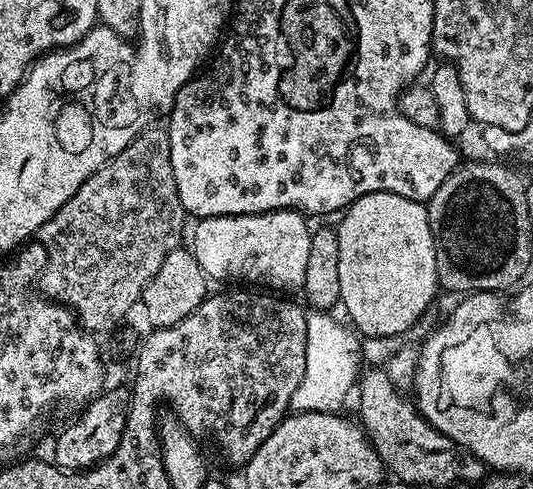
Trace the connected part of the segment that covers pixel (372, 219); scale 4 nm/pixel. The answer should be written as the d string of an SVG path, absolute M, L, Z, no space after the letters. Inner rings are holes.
M368 193L344 210L341 219L341 225L336 226L340 302L353 319L352 326L365 337L394 337L408 332L439 291L428 208L420 201L403 199L394 193Z

